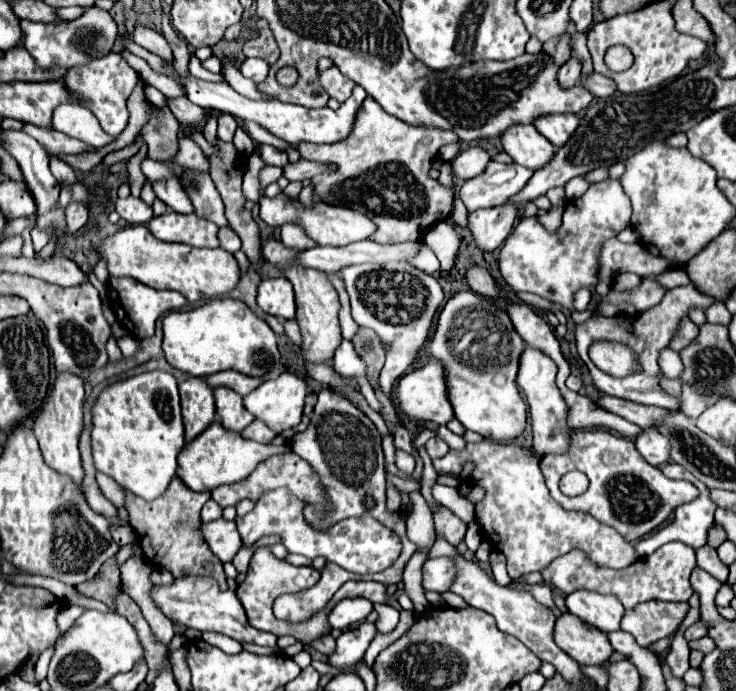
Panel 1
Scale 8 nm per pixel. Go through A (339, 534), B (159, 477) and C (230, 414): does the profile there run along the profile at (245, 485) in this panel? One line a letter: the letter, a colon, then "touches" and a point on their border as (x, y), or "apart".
A: touches (286, 490)
B: apart
C: apart

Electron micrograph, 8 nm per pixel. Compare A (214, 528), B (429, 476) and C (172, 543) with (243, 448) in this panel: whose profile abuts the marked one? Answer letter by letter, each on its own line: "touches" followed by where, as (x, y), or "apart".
A: apart
B: apart
C: touches (189, 487)

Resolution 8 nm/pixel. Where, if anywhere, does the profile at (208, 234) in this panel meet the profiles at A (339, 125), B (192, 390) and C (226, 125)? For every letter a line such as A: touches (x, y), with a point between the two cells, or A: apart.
A: apart
B: apart
C: apart

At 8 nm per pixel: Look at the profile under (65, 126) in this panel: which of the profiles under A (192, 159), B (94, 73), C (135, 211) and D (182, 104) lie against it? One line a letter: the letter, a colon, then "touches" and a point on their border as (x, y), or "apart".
A: apart
B: touches (99, 121)
C: apart
D: apart

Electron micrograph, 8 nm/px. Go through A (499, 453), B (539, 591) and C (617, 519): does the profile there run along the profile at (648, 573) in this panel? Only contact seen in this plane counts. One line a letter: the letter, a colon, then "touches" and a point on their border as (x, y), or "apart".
A: touches (591, 561)
B: touches (549, 585)
C: apart

